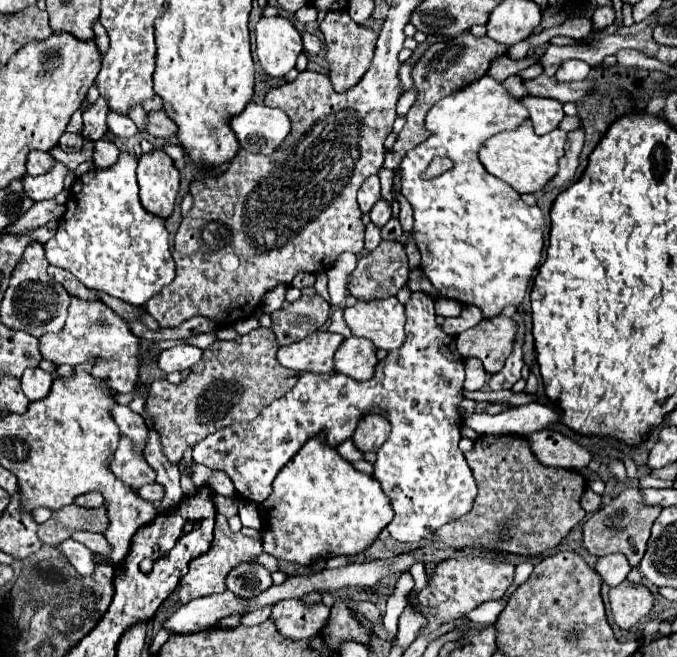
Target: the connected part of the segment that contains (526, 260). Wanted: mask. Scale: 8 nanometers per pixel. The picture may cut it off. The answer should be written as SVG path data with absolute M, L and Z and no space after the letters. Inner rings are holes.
M490 75L470 83L468 87L438 101L426 115L426 129L430 137L406 153L402 159L402 195L410 201L414 209L414 239L422 253L422 271L438 289L438 297L456 299L464 305L476 305L482 309L484 317L496 317L508 305L518 307L526 295L528 283L534 269L540 265L544 237L544 215L538 207L530 207L520 199L520 193L506 185L502 179L490 175L478 159L480 147L492 135L500 131L510 131L528 119L526 109L518 99L506 95L502 83L494 81ZM434 157L452 159L454 167L444 171L434 179L422 179Z

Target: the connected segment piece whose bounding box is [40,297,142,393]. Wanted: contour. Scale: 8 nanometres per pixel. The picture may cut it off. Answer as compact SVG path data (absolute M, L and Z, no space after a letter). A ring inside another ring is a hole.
M72 297L68 307L68 319L60 333L46 333L40 337L42 357L62 365L78 365L98 357L94 375L110 381L110 387L116 393L130 393L138 385L138 375L142 367L142 339L136 337L126 319L112 311L104 301L90 301Z

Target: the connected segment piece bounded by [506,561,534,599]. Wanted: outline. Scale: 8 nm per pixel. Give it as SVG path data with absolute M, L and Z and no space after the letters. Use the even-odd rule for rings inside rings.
M522 561L520 565L518 565L518 571L516 571L516 575L514 575L514 583L512 583L512 587L510 587L510 591L506 593L506 599L510 597L510 593L514 591L514 587L518 587L520 583L524 583L528 577L530 577L530 573L532 573L532 569L534 569L534 565L530 563L530 561Z

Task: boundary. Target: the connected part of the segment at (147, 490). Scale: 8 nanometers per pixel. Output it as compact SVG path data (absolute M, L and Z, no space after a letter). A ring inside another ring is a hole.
M154 483L150 487L142 487L138 493L142 493L142 497L148 499L148 501L160 501L164 497L164 487L158 485L158 483Z

